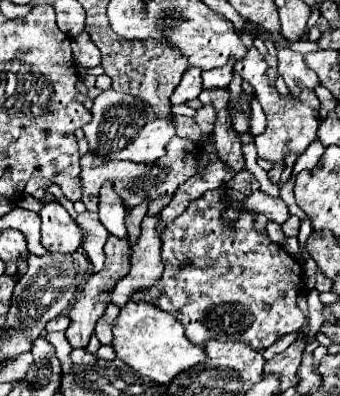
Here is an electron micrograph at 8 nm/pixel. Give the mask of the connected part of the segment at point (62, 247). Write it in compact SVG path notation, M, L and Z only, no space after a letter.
M59 201L45 203L41 215L41 243L49 253L73 253L87 237L85 229L65 211Z

